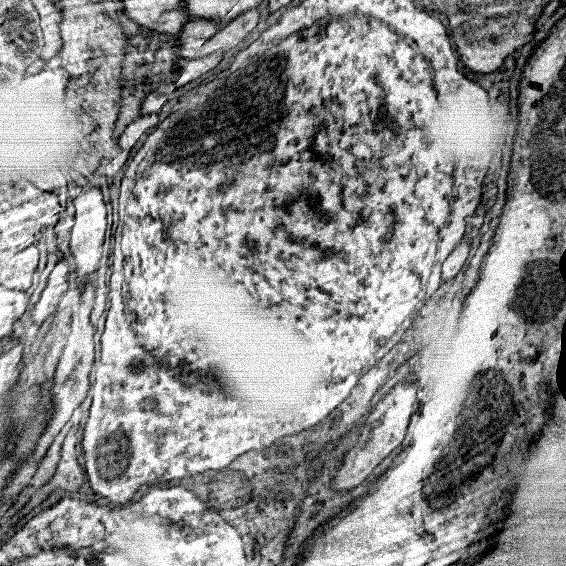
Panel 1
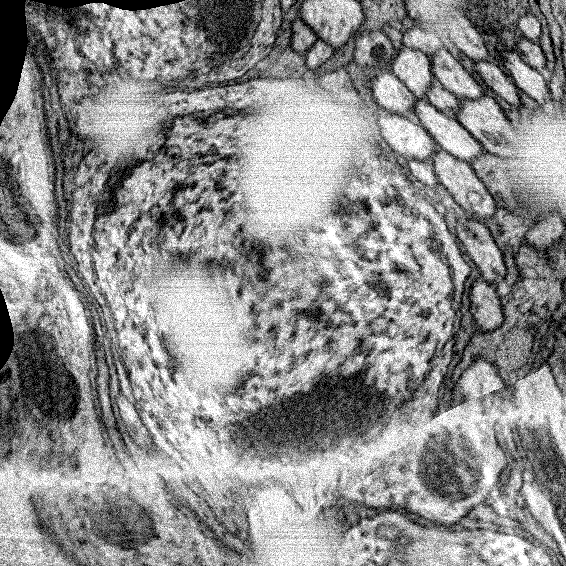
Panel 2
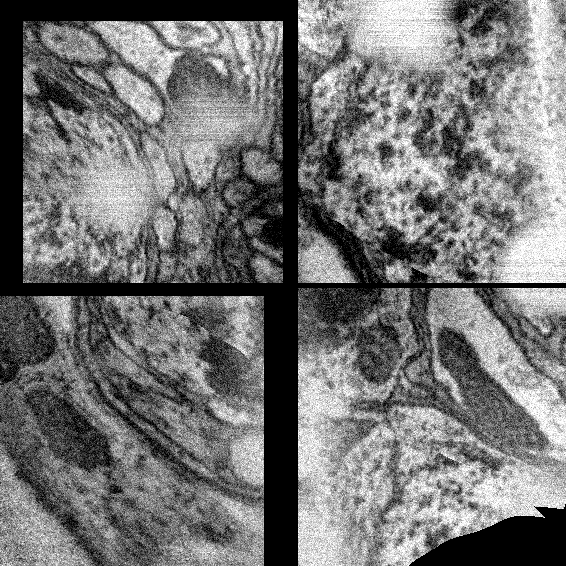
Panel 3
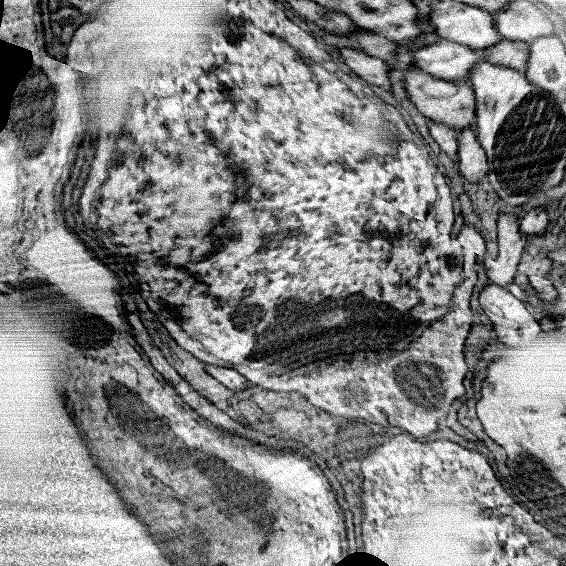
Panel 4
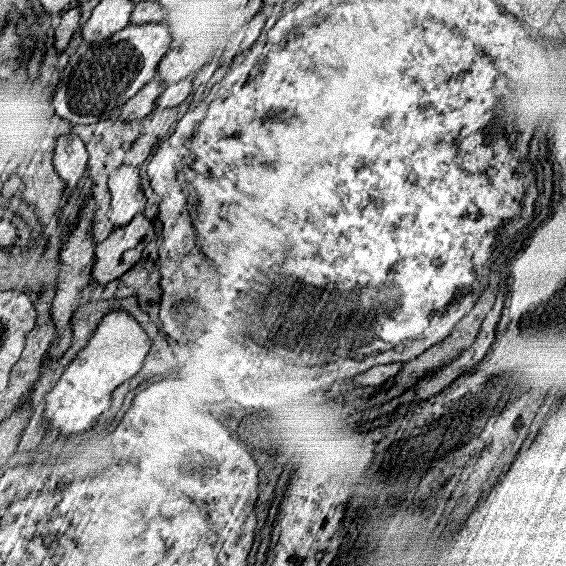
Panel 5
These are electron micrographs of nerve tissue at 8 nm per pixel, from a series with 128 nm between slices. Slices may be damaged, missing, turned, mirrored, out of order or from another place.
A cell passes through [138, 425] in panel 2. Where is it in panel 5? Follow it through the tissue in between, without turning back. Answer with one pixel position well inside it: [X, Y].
[374, 378]

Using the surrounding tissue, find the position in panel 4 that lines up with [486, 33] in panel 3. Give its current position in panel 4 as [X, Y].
[241, 49]

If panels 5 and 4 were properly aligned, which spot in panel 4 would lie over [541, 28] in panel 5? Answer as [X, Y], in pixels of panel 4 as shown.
[83, 7]

